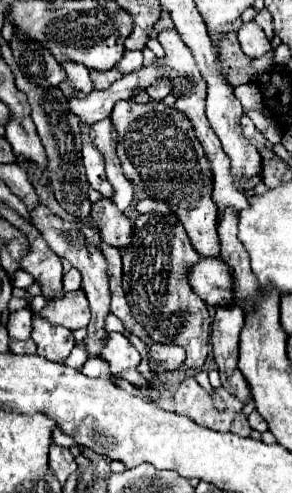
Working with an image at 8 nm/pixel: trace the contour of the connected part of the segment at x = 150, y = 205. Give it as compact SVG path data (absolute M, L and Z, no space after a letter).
M146 198L144 200L141 200L139 202L136 202L136 209L141 214L144 213L151 213L151 212L168 212L168 208L164 206L164 204L158 204L157 201Z

